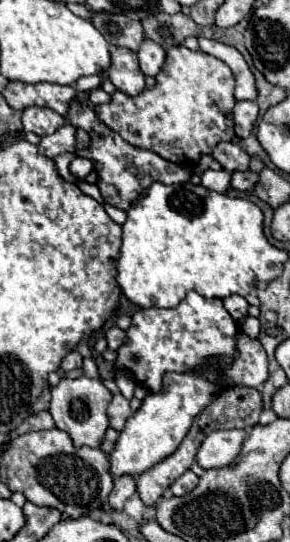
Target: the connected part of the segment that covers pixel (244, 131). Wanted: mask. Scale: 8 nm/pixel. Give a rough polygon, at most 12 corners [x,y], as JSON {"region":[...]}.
{"region":[[239,101],[233,121],[239,139],[251,135],[259,107],[255,101]]}

